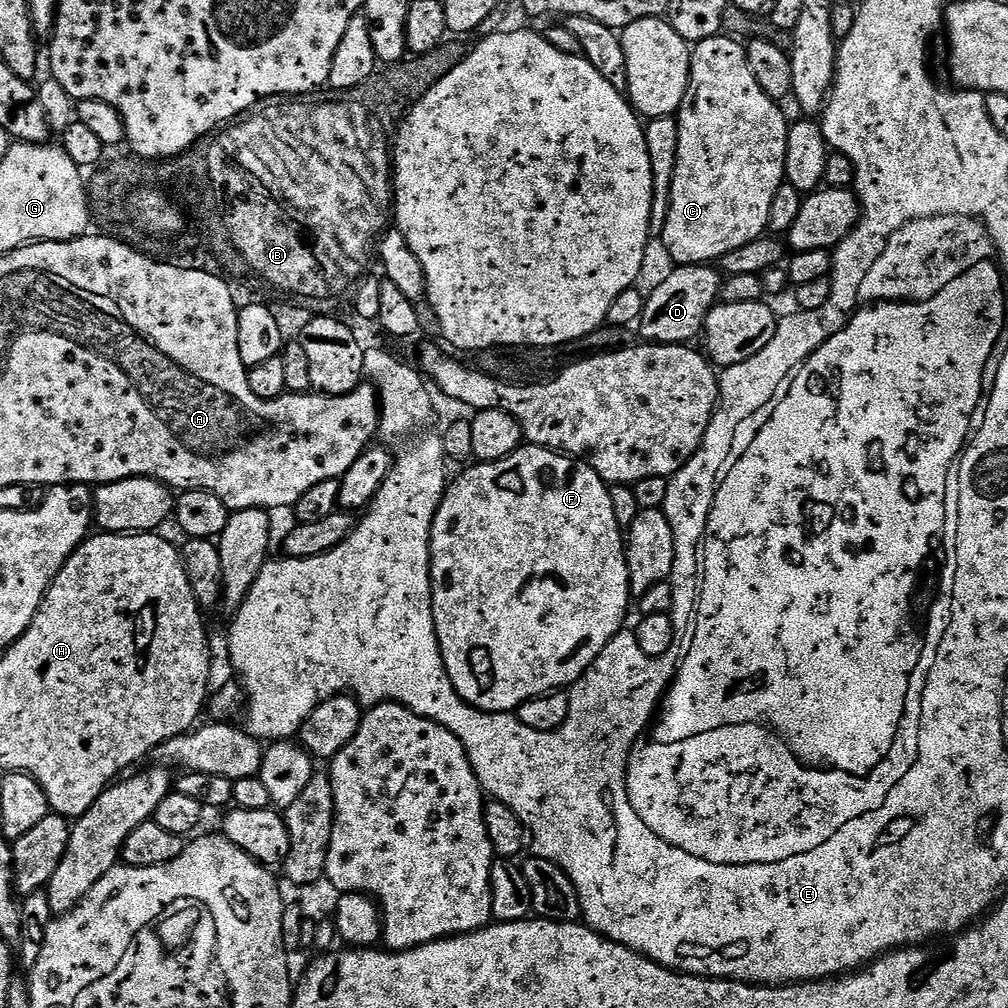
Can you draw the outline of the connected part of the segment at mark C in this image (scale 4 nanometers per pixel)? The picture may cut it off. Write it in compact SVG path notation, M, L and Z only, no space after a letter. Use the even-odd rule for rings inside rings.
M728 34L711 36L705 40L699 41L692 48L692 65L690 66L690 78L688 79L688 89L684 95L684 101L678 113L678 158L674 166L674 178L670 186L670 198L668 199L668 213L666 214L666 226L662 243L668 251L668 256L676 266L686 264L707 264L718 262L730 250L738 250L738 246L746 246L746 242L754 242L760 236L765 235L768 228L768 219L770 218L770 202L774 202L774 194L780 185L785 183L784 163L786 162L786 138L790 120L784 117L784 112L777 101L771 100L758 86L758 78L750 71L750 62L748 61L748 49L739 39L733 38Z

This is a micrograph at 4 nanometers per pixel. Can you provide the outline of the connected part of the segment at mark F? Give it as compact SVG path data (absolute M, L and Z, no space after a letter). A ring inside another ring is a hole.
M521 446L517 452L489 464L468 466L460 477L453 479L444 493L432 523L432 609L438 646L454 690L467 704L483 712L515 713L517 706L535 696L567 689L580 679L602 654L605 646L625 627L624 615L628 612L628 554L626 536L614 518L614 502L610 502L610 488L590 465L579 459L552 452L549 448Z

